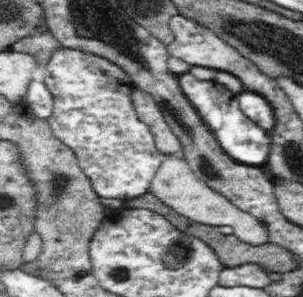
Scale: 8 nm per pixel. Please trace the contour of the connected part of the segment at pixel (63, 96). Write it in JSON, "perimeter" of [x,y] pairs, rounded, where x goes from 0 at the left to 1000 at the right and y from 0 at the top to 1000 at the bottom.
{"perimeter":[[[191,162],[178,189],[158,202],[152,229],[158,242],[145,283],[178,323],[178,377],[158,397],[165,438],[198,478],[211,478],[231,505],[244,505],[271,579],[310,620],[310,646],[330,667],[403,673],[403,680],[495,653],[495,626],[515,599],[528,552],[541,545],[541,519],[521,505],[515,465],[495,444],[495,431],[455,397],[455,377],[436,350],[442,276],[429,269],[429,256],[396,222],[370,215],[356,195],[330,195],[290,175],[224,168],[224,162],[205,168]]]}

